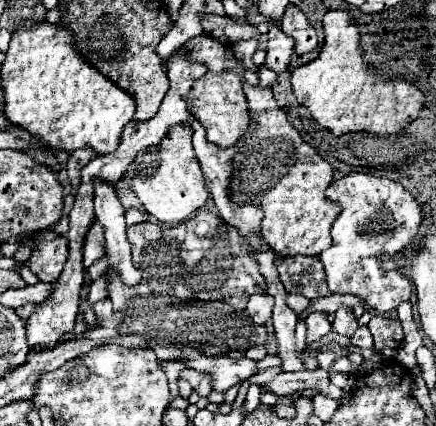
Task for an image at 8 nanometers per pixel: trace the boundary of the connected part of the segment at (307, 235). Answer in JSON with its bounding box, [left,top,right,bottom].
[233,83,341,257]

